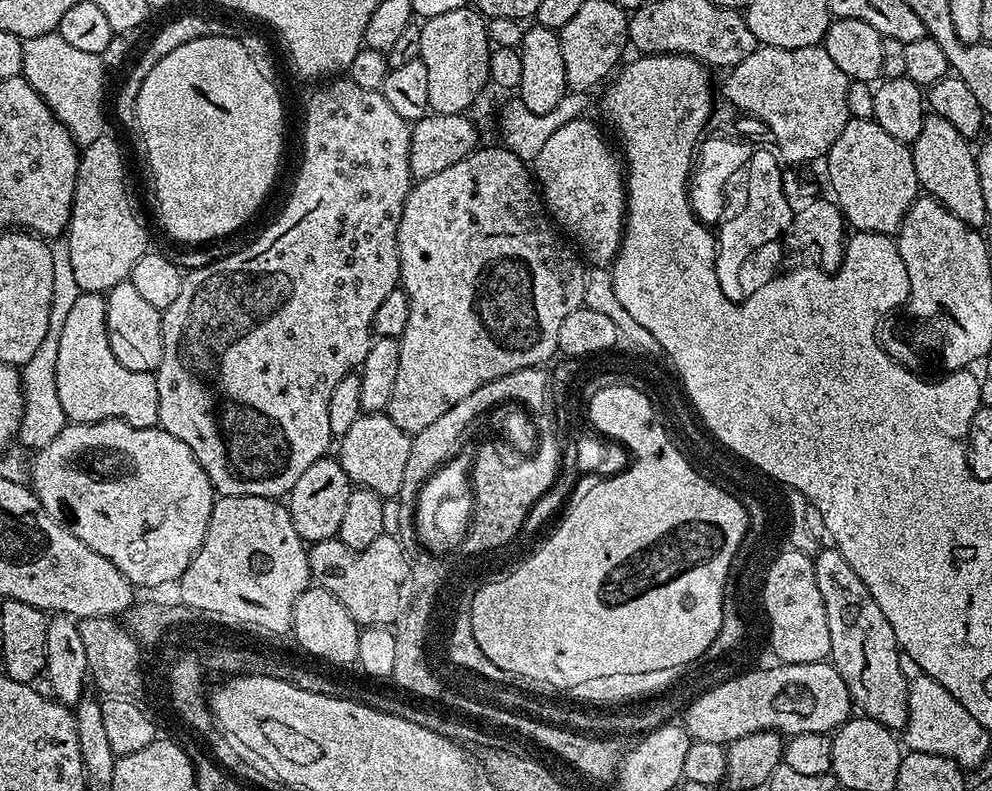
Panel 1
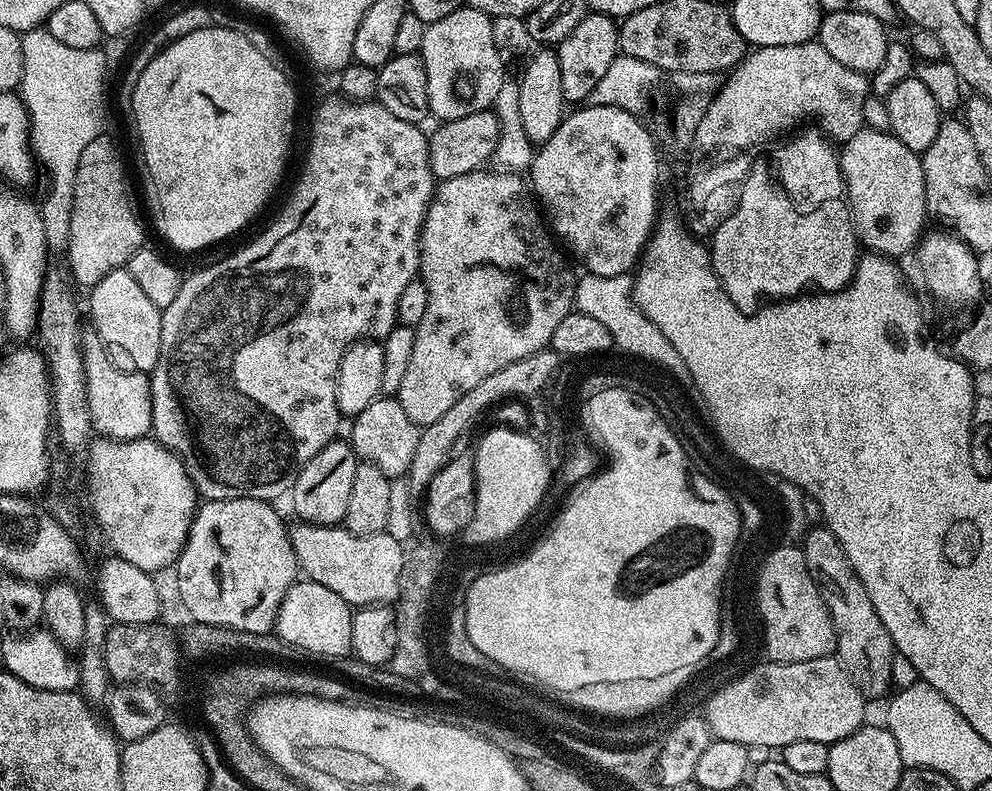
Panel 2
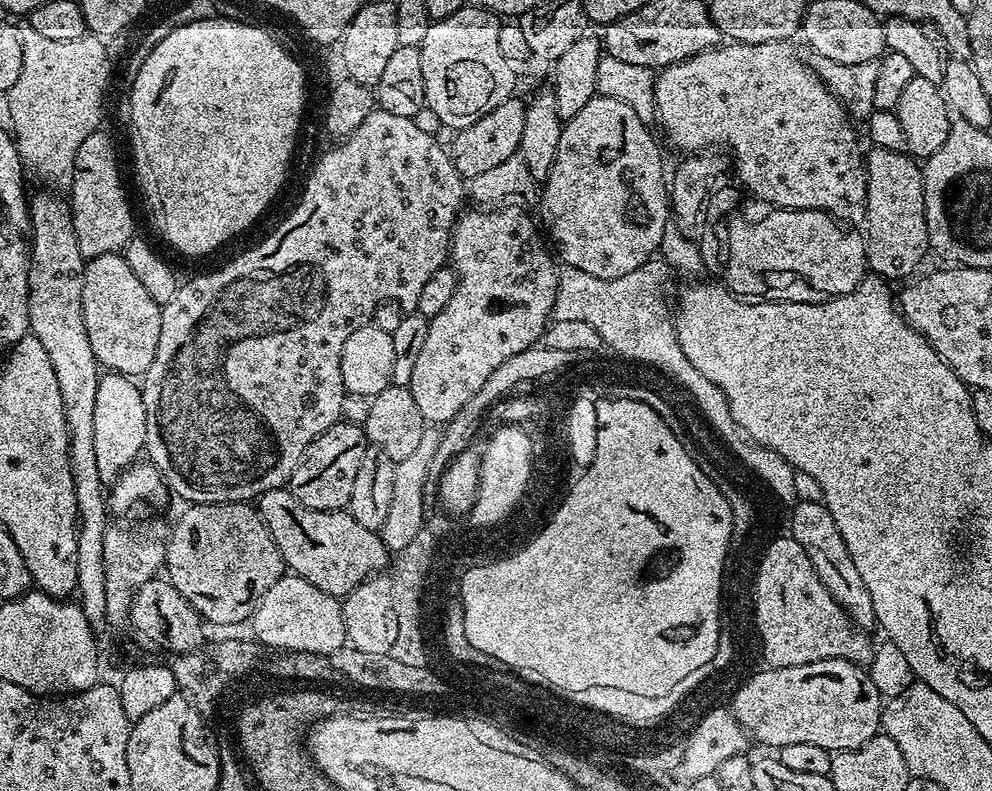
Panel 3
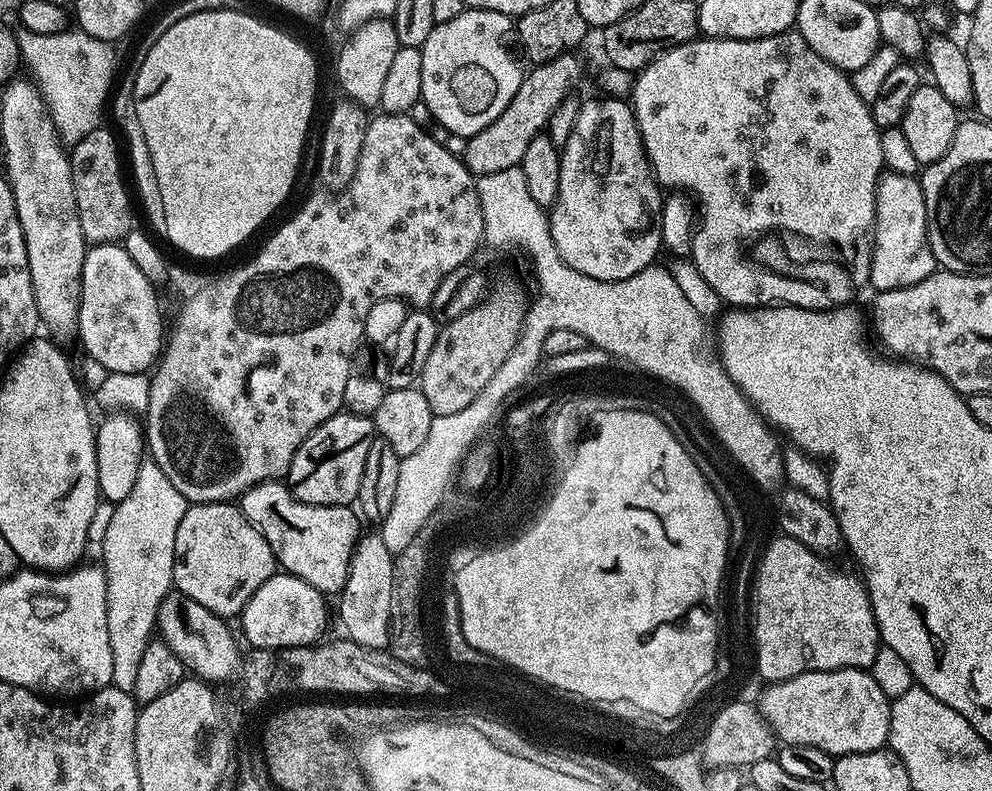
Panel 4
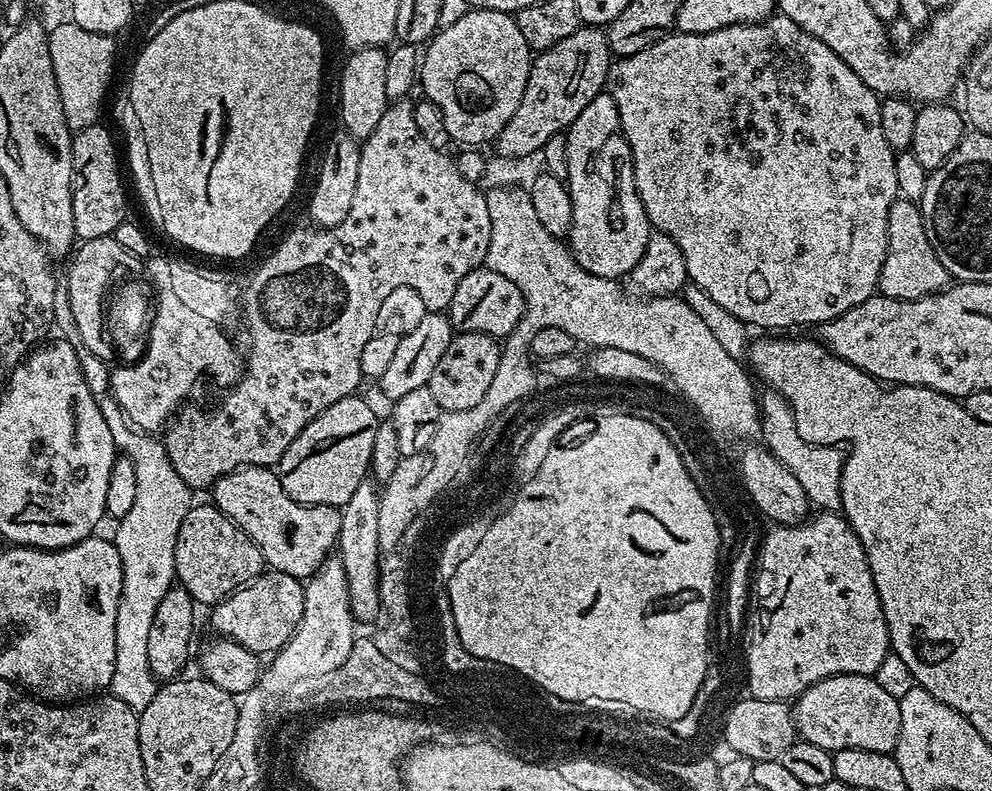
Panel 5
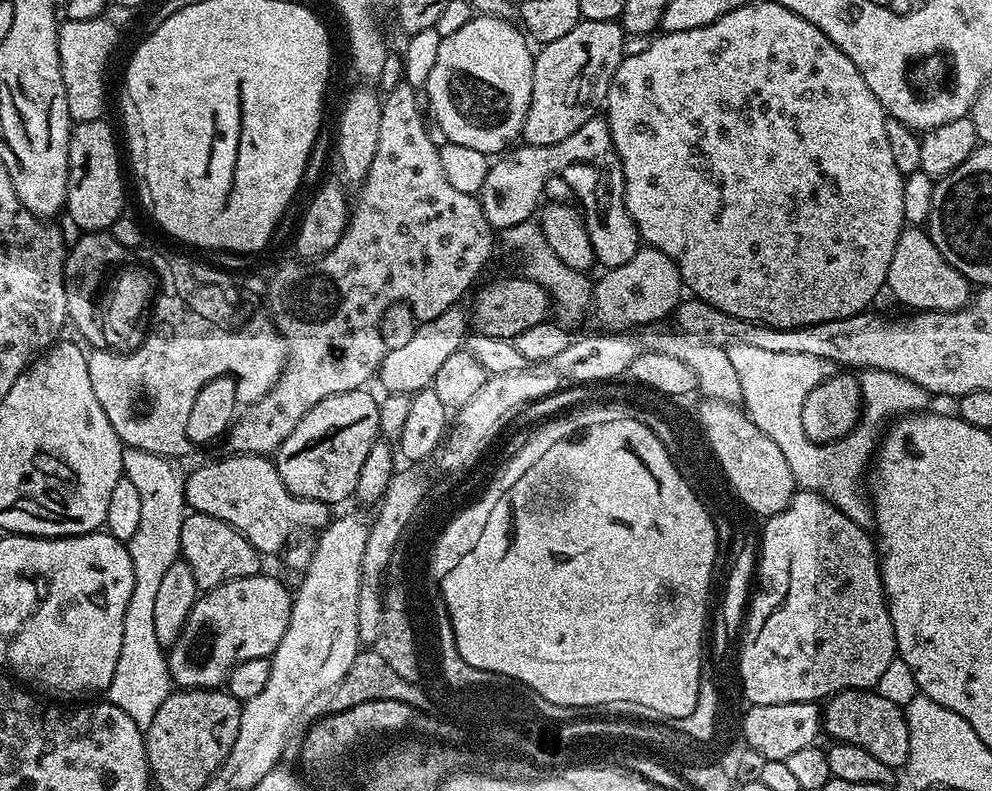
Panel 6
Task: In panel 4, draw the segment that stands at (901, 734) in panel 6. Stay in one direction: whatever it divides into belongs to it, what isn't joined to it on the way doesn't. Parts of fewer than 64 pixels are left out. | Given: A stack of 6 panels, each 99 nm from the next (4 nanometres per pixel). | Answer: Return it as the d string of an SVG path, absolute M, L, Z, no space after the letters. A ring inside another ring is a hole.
M862 668L807 672L789 680L779 681L768 696L763 696L758 701L758 707L771 725L773 733L784 744L818 746L818 750L828 752L834 758L850 754L851 748L857 748L859 752L879 752L888 743L892 705L870 672Z

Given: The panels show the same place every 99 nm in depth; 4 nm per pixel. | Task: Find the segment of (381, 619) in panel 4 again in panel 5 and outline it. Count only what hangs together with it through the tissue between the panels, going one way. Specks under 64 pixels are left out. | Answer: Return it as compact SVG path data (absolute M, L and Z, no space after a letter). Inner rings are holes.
M366 478L351 494L350 501L341 508L337 547L347 578L347 593L350 594L352 617L360 624L375 623L382 611L379 585L382 560L378 540L379 495L377 485L371 479Z

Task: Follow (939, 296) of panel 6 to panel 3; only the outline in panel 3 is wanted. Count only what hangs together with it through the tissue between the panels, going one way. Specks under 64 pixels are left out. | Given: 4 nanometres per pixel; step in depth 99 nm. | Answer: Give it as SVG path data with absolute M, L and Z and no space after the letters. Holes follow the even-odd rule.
M877 146L869 149L864 162L868 185L862 217L863 231L866 233L867 267L875 275L883 276L889 282L897 282L919 266L924 251L930 248L924 213L924 173L921 165L903 151Z

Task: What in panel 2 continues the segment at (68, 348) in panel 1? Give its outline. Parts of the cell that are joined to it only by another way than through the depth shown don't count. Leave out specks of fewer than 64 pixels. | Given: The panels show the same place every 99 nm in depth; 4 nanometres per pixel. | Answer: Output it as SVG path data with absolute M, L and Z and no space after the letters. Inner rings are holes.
M95 330L83 333L84 373L86 374L86 398L93 429L101 437L109 440L142 440L152 431L152 381L143 372L127 370L123 372L110 355L104 340Z

